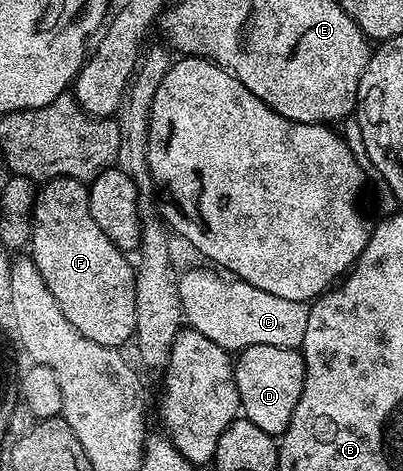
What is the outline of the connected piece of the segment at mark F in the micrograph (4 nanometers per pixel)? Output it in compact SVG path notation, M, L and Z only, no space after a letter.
M51 177L36 190L33 202L31 256L35 267L39 267L39 275L43 275L43 283L47 283L63 315L67 315L71 327L75 327L79 335L91 339L91 343L117 349L128 337L130 340L136 334L135 265L125 258L128 256L122 249L115 247L115 243L111 243L107 235L103 235L103 231L99 231L99 223L91 219L89 187L86 182L70 177Z

